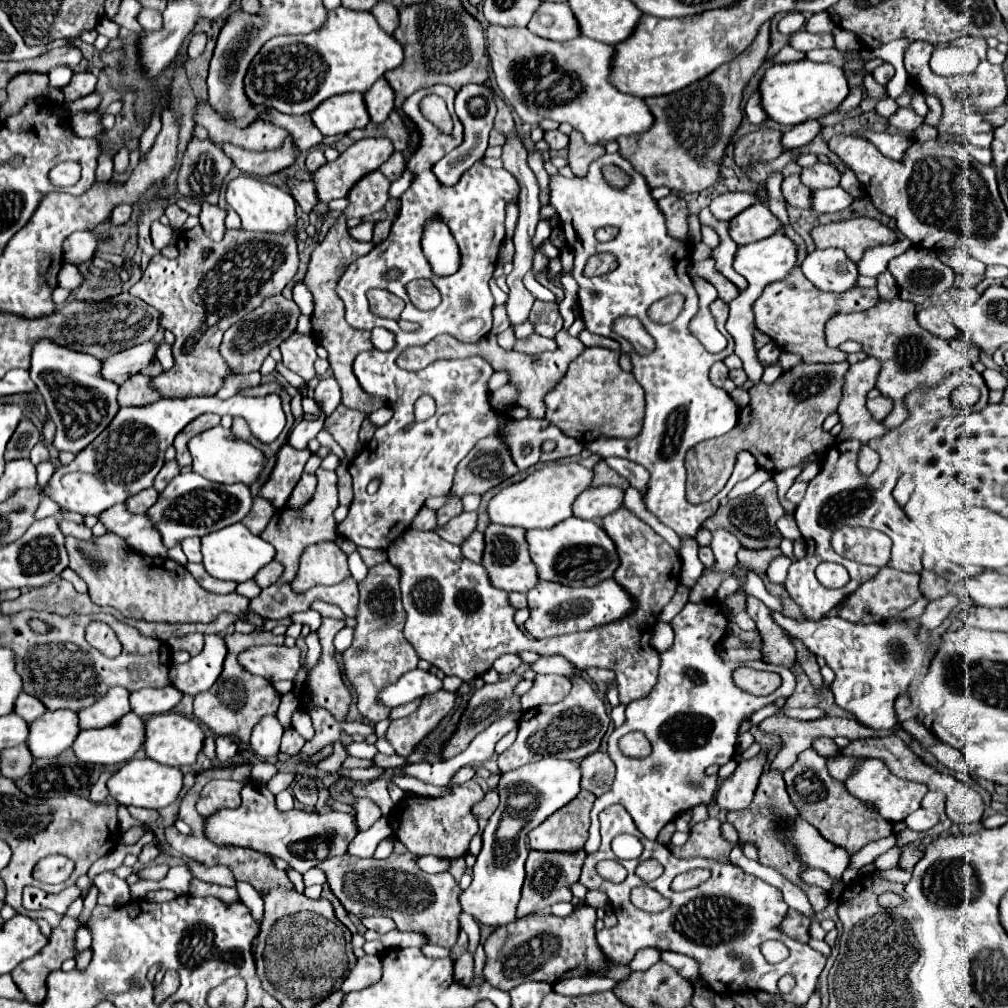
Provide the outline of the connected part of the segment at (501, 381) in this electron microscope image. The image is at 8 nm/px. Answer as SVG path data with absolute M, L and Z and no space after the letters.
M499 371L494 372L488 381L489 389L493 392L502 386L506 385L509 380L509 374L507 372Z

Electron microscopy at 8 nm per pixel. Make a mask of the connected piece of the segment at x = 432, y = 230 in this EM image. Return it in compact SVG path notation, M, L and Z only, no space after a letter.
M429 218L423 226L423 252L439 276L447 276L457 272L459 268L459 248L455 238L451 236L449 228L439 218Z

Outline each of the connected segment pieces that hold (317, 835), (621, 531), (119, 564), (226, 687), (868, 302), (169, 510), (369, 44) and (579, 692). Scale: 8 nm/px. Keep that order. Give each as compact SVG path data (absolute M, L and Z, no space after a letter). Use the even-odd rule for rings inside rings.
M247 784L241 792L243 804L237 810L221 808L205 818L205 836L217 846L237 846L253 848L257 852L269 852L283 858L297 872L307 872L317 862L341 856L347 852L347 844L355 838L357 824L355 816L347 812L327 812L327 814L307 814L301 810L279 812L275 808L275 798L265 784Z
M621 506L617 512L605 516L601 520L601 528L607 536L615 542L619 552L619 568L615 572L615 582L621 584L627 594L635 600L633 612L625 618L615 620L611 624L597 626L587 632L555 636L547 640L529 640L529 650L537 650L541 656L563 656L569 660L577 670L585 672L589 668L607 668L613 670L617 676L619 686L619 700L621 704L629 704L647 692L657 682L659 670L659 652L651 646L651 632L657 624L663 606L669 604L677 582L679 582L679 554L641 518L637 518L627 506ZM671 572L671 592L669 592L669 574Z
M111 532L105 534L105 546L93 546L91 542L83 542L83 540L77 540L75 536L67 536L67 552L69 552L69 568L75 570L87 582L91 600L99 606L117 608L127 618L145 620L145 622L167 622L167 624L213 622L221 612L231 612L231 614L243 616L249 606L249 600L237 592L221 596L221 594L211 594L207 590L203 590L197 584L197 580L187 572L185 566L181 566L169 558L151 558L151 556L141 556L139 552L135 554L133 550L127 548L125 540L121 540L119 536L113 536Z
M233 632L233 634L225 634L223 640L227 644L227 658L225 658L225 664L223 664L223 672L207 692L201 692L201 694L195 696L193 716L201 724L205 724L213 734L217 734L217 736L233 736L243 746L247 746L249 738L251 738L251 732L261 722L261 718L277 714L281 696L269 684L269 680L251 676L249 672L245 672L237 662L237 654L241 650L245 650L249 646L257 646L257 644L283 644L285 636L275 636L271 632L251 632L251 634Z
M793 268L785 280L771 282L761 298L753 304L755 310L755 326L767 334L779 348L787 352L797 352L803 356L803 362L845 362L847 354L839 348L831 348L825 342L825 322L833 312L859 312L877 304L879 294L877 288L859 288L853 286L845 292L823 292L815 284L811 284L801 268Z
M187 472L187 474L179 474L175 476L169 486L159 494L157 502L147 510L149 514L149 520L153 522L153 526L157 528L157 532L161 534L163 538L163 546L165 548L173 548L177 546L183 538L189 538L189 536L205 536L205 534L211 534L213 530L221 530L225 526L231 526L235 522L241 522L243 516L249 512L251 508L251 494L249 494L249 488L245 484L229 484L229 486L223 486L221 482L213 482L213 480L207 480L195 472Z
M345 6L329 10L329 18L321 30L303 36L277 36L271 38L251 62L245 76L245 94L253 104L271 106L283 114L309 114L323 100L345 92L367 92L377 78L403 62L403 48L393 36L383 32L371 12L359 12Z
M569 676L571 692L553 706L541 706L535 710L527 710L519 720L517 740L509 750L499 754L501 772L509 772L529 762L537 762L543 758L567 758L567 760L583 760L585 756L599 750L599 744L609 728L609 716L603 700L593 690L591 682L581 676Z

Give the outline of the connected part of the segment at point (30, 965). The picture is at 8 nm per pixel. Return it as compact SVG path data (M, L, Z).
M65 914L59 928L52 929L49 944L33 958L23 960L11 972L13 982L27 996L27 1002L41 1004L47 994L47 988L45 988L47 974L53 970L59 970L65 960L76 957L74 943L77 929L76 919Z

